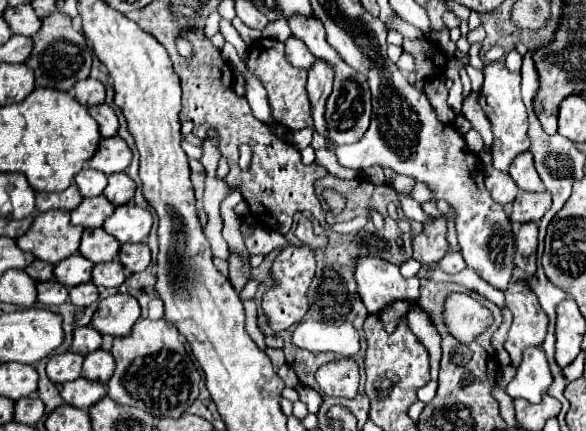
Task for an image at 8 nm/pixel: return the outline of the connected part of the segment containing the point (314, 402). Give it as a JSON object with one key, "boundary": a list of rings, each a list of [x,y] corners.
{"boundary":[[[299,385],[297,391],[301,395],[301,401],[307,403],[309,413],[317,413],[319,407],[321,407],[321,395],[315,389],[309,389],[309,387],[303,387],[303,385]]]}

